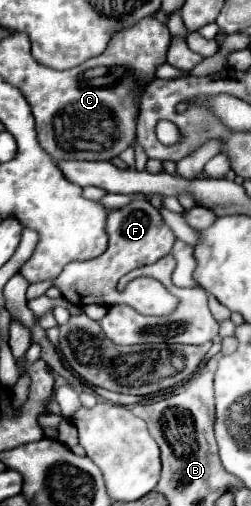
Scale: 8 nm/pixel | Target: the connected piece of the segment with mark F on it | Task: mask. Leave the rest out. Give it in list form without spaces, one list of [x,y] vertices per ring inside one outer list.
[[[135,199],[127,203],[121,209],[113,209],[107,213],[107,237],[109,245],[107,251],[95,259],[89,261],[75,261],[69,263],[59,277],[53,279],[53,287],[61,291],[61,295],[73,303],[73,305],[117,305],[121,303],[119,293],[117,293],[117,281],[143,265],[155,263],[163,255],[167,255],[173,247],[175,235],[169,229],[169,225],[163,221],[161,213],[147,201],[147,199]]]

